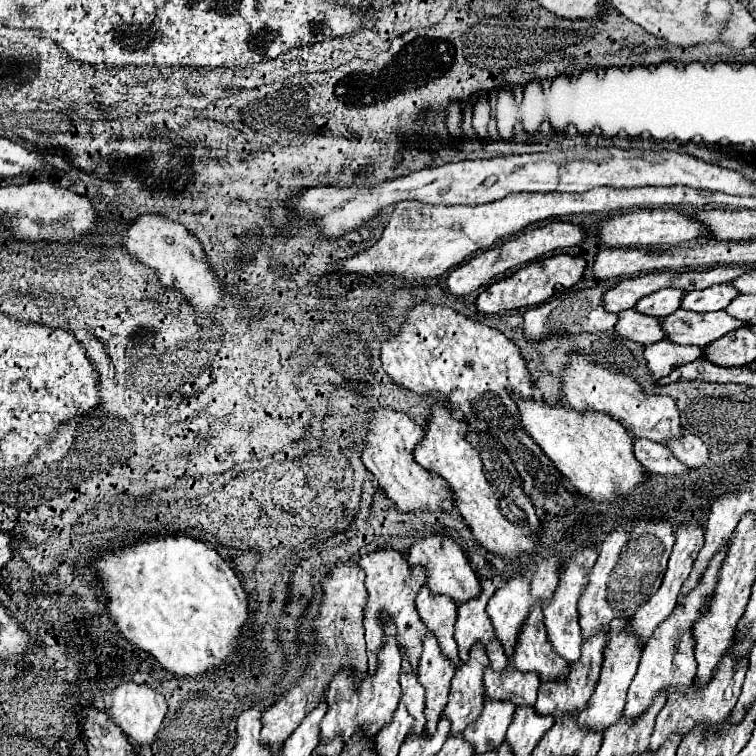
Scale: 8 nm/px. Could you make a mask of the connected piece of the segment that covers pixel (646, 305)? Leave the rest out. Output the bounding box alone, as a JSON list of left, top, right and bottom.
[635,289,683,317]

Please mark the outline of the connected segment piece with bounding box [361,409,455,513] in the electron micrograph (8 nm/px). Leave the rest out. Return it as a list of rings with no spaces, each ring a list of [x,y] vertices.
[[[377,409],[370,418],[369,433],[365,440],[365,451],[361,455],[361,461],[375,475],[379,487],[399,507],[399,511],[403,513],[451,511],[455,507],[455,499],[449,485],[439,475],[429,473],[413,459],[415,445],[419,445],[423,437],[425,437],[423,429],[407,415],[391,409]]]

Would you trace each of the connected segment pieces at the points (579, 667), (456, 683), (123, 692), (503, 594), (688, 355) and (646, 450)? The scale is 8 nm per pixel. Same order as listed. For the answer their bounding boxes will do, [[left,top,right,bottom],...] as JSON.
[[535,633,607,721],[441,645,489,735],[109,681,167,747],[487,559,559,663],[643,339,703,381],[635,439,691,475]]

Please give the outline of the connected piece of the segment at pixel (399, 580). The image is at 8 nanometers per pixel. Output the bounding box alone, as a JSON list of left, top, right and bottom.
[359,549,427,675]

